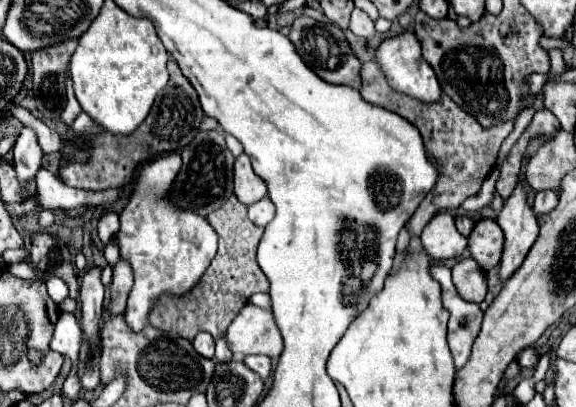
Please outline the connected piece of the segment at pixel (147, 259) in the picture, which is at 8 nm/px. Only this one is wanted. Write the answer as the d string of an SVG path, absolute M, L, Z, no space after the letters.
M179 152L147 162L139 172L131 202L121 212L121 230L117 234L119 250L121 256L131 262L135 276L127 300L125 322L135 332L149 326L149 314L161 296L177 298L189 294L217 254L217 234L211 224L203 216L177 210L165 200L181 164Z

